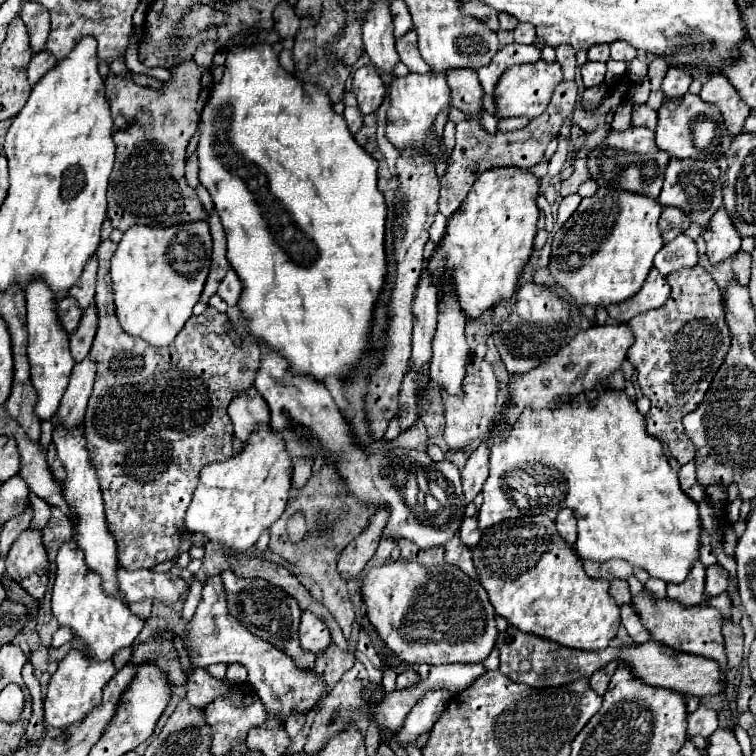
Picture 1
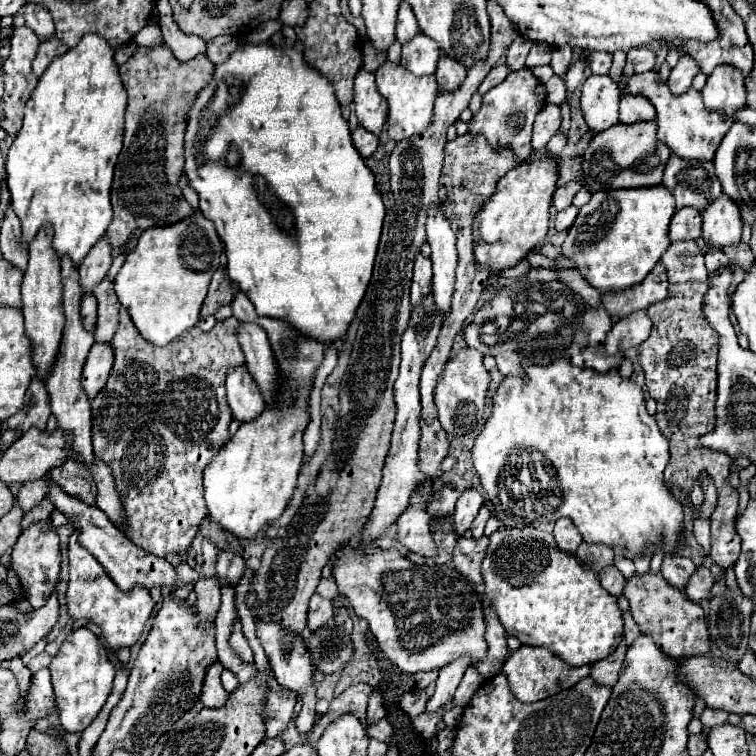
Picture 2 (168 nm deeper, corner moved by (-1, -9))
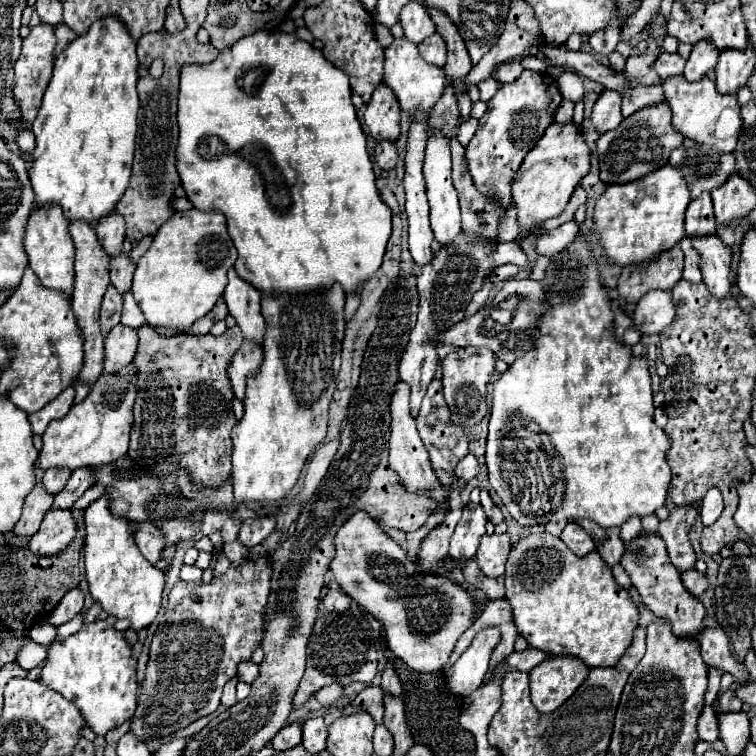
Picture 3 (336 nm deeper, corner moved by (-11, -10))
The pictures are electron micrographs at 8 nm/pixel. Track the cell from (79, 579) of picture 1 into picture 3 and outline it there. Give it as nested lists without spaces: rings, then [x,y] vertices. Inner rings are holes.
[[[101,495],[85,509],[85,569],[91,597],[101,603],[103,611],[115,619],[129,619],[133,629],[147,627],[159,613],[165,573],[153,567],[137,549],[135,531],[125,517],[115,517],[109,511],[109,495]]]

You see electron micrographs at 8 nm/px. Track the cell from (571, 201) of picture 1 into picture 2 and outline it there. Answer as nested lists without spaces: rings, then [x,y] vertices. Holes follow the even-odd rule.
[[[569,206],[567,210],[559,212],[557,218],[555,218],[555,230],[557,230],[557,232],[569,230],[569,226],[571,226],[571,224],[575,222],[575,218],[577,218],[577,212],[579,212],[579,208],[575,208],[575,206]]]

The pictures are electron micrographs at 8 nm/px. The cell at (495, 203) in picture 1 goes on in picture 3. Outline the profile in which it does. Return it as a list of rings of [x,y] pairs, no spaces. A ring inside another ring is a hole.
[[[571,121],[565,125],[551,123],[543,139],[527,153],[515,179],[513,179],[513,203],[519,211],[519,229],[527,237],[533,231],[535,221],[545,221],[563,213],[571,193],[591,169],[591,151],[585,143],[581,129]]]

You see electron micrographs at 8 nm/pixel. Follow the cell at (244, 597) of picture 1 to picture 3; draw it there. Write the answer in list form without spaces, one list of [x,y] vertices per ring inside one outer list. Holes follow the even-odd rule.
[[[321,717],[307,719],[303,723],[303,747],[309,753],[319,753],[325,749],[327,743],[327,725],[323,723]]]

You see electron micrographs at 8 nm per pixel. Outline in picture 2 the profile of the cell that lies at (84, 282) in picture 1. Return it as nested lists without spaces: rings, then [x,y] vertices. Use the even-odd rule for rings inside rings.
[[[103,238],[101,242],[97,242],[97,246],[93,246],[93,250],[89,252],[89,258],[85,258],[85,262],[81,262],[81,266],[79,266],[83,294],[91,294],[91,290],[105,278],[105,274],[111,266],[111,260],[113,260],[111,246]]]

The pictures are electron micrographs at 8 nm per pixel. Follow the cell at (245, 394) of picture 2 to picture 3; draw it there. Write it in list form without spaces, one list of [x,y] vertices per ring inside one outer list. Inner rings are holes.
[[[243,341],[239,351],[233,355],[227,367],[227,377],[231,381],[231,387],[237,399],[245,399],[247,375],[259,367],[261,359],[263,359],[263,349],[259,347],[259,343],[249,343],[249,341]]]

